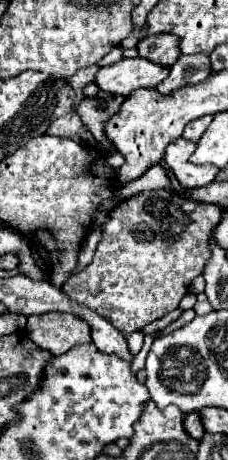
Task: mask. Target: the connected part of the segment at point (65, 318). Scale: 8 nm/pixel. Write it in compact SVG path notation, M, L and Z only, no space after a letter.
M41 313L27 319L27 335L41 349L53 355L63 355L75 345L91 343L91 327L85 319L73 313Z

